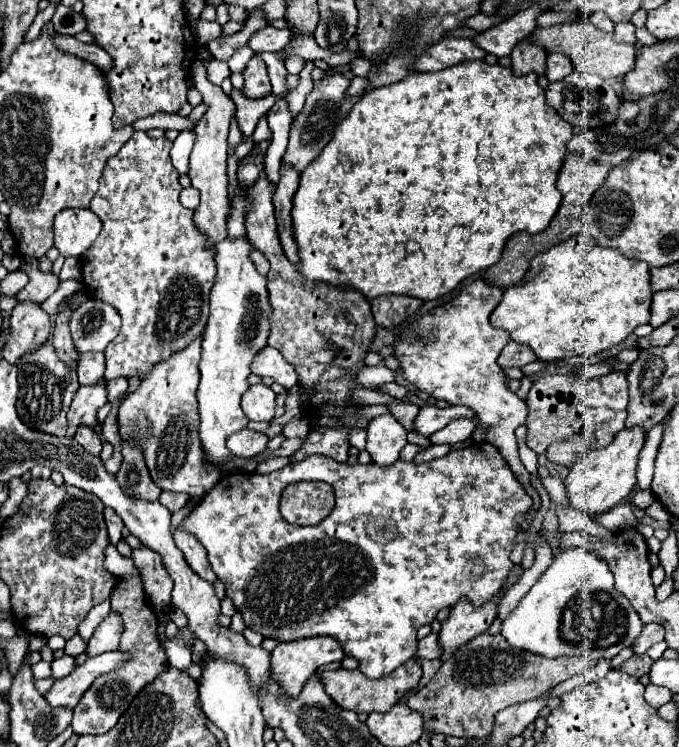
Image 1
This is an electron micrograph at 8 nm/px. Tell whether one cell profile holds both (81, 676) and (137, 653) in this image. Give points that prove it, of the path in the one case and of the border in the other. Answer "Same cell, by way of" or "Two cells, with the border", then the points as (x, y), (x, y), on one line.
Two cells, with the border (73, 708), (76, 708), (82, 695), (100, 675), (116, 670), (125, 660), (128, 660), (128, 654), (125, 651), (119, 650)

